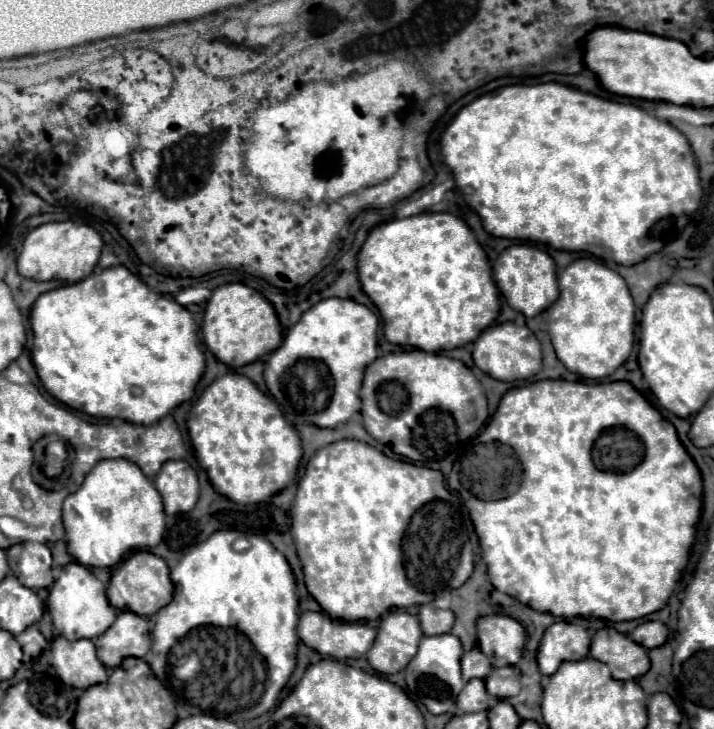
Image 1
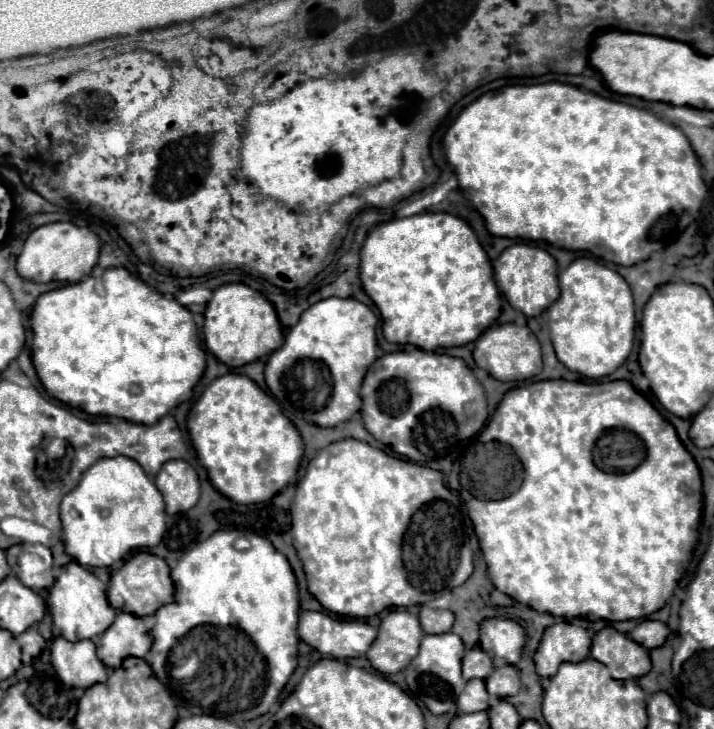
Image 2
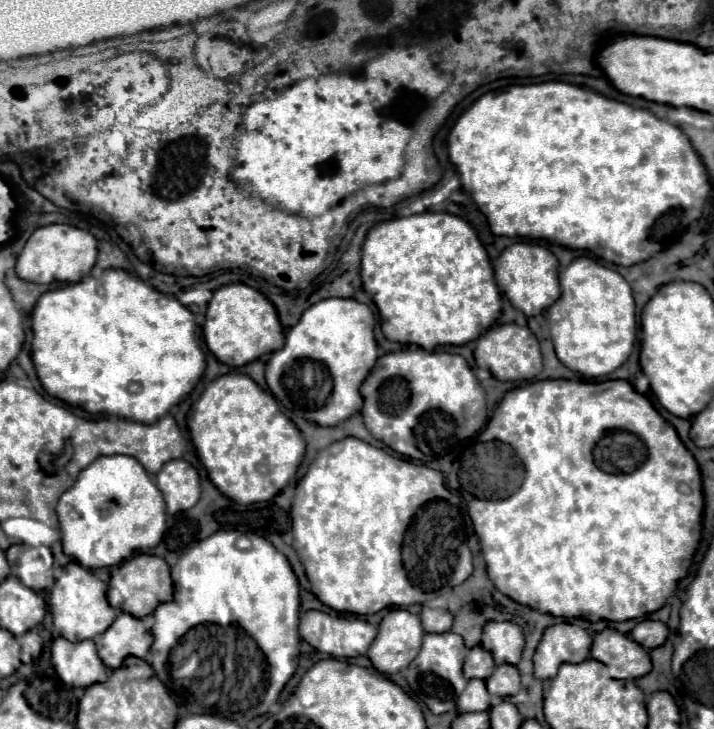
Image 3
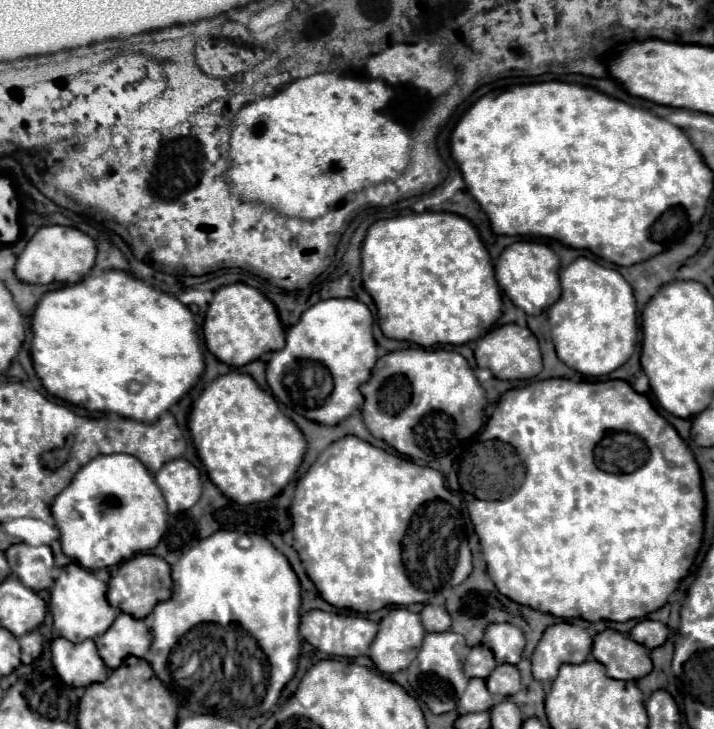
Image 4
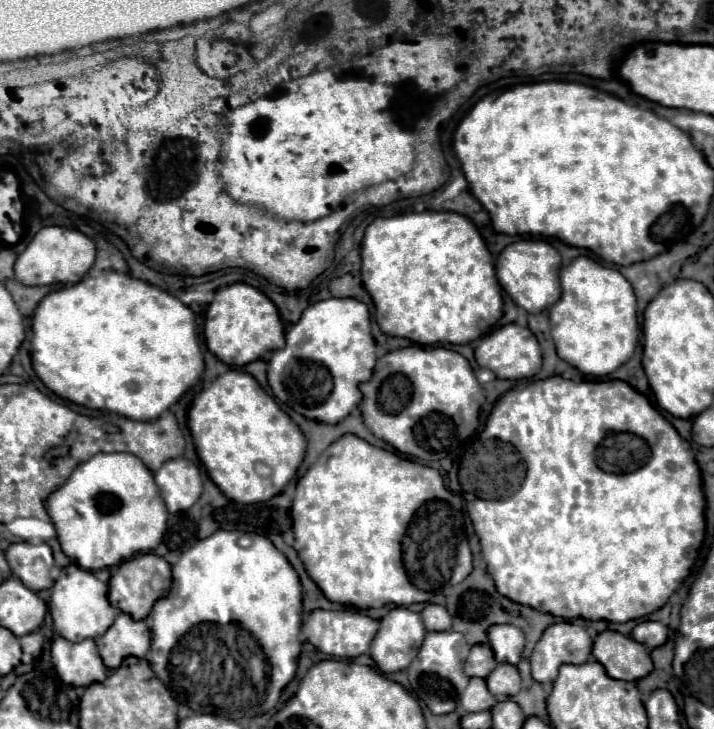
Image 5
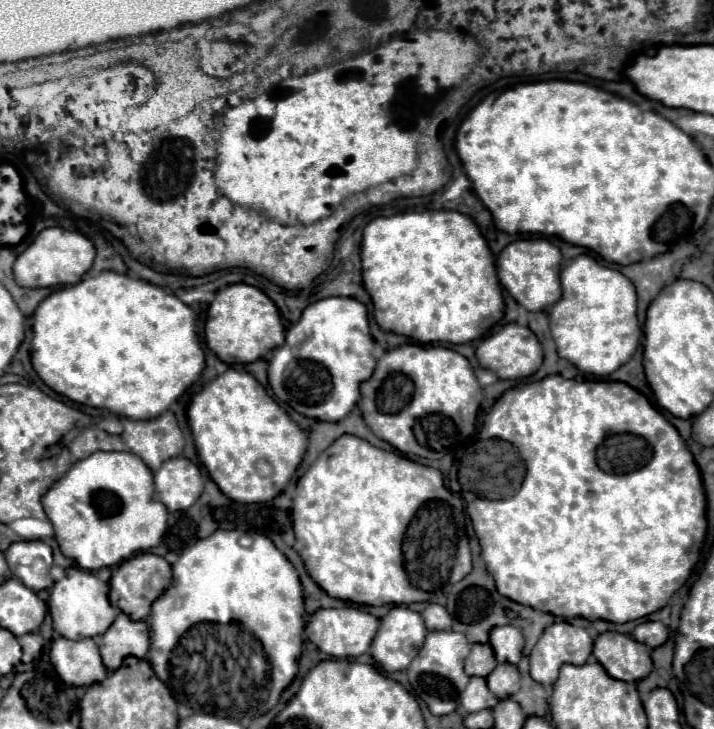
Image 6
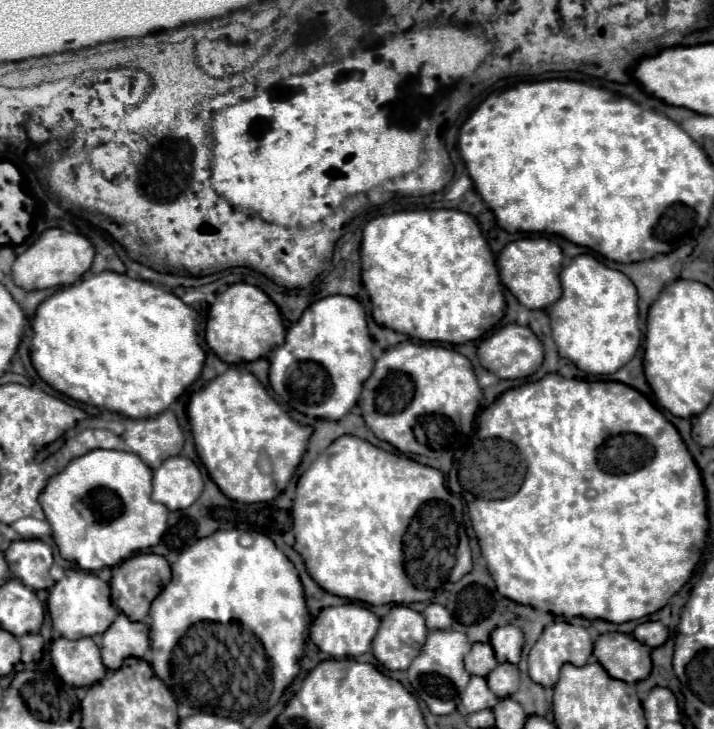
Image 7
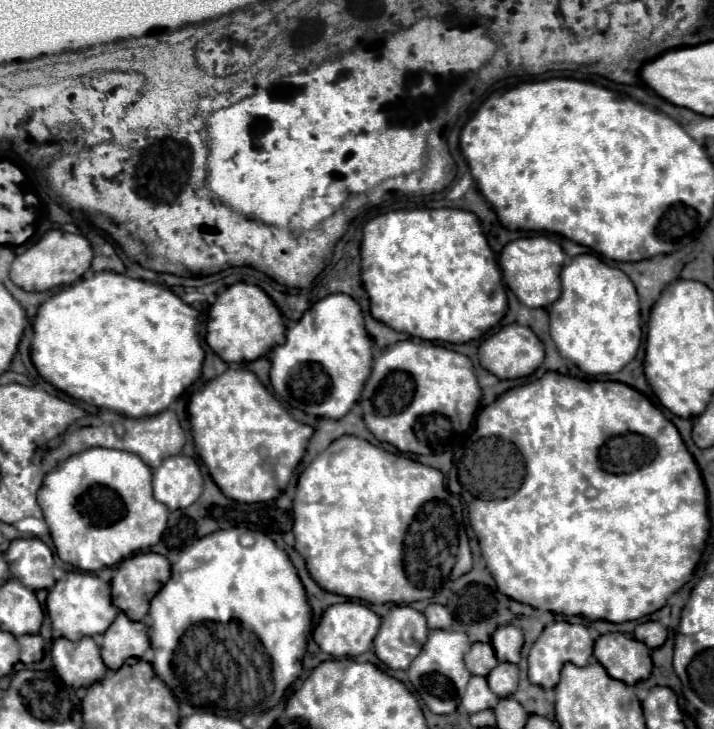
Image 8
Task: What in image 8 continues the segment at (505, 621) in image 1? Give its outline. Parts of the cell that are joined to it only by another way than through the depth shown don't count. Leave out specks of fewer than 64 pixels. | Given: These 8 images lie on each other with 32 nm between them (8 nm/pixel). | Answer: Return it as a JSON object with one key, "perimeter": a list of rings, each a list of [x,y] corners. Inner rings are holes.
{"perimeter":[[[500,626],[492,636],[492,646],[496,650],[498,662],[520,662],[520,650],[522,650],[522,630],[516,626]]]}

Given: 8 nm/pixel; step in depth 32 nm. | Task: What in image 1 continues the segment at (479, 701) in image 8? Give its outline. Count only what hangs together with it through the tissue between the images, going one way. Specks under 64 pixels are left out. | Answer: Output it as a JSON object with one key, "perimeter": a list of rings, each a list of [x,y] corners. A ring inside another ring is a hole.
{"perimeter":[[[470,680],[456,698],[456,706],[460,712],[488,710],[488,692],[484,688],[484,680]]]}

